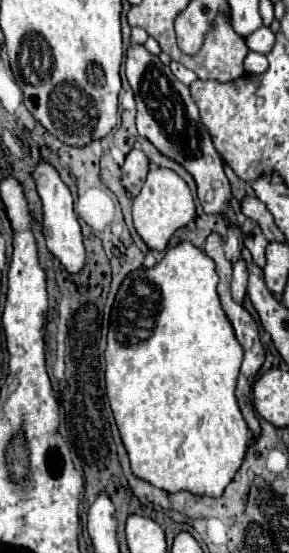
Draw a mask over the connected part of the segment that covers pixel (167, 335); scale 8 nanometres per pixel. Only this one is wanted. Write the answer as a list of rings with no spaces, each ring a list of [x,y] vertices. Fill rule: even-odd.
[[[181,242],[173,248],[169,248],[163,256],[163,260],[159,264],[155,264],[153,268],[145,270],[141,268],[139,272],[131,272],[115,298],[113,310],[111,310],[111,322],[109,322],[109,334],[107,334],[107,350],[105,350],[105,362],[107,362],[105,370],[106,394],[111,402],[111,410],[123,440],[123,446],[129,454],[131,460],[131,472],[139,478],[145,480],[149,484],[153,484],[159,490],[165,490],[169,494],[175,492],[191,492],[195,496],[209,496],[209,498],[219,498],[223,496],[227,484],[233,480],[235,472],[241,468],[241,462],[245,458],[247,446],[253,440],[251,430],[247,428],[247,422],[241,416],[241,410],[237,406],[237,398],[235,398],[235,386],[237,386],[237,376],[239,376],[239,368],[241,368],[241,360],[243,360],[243,348],[237,342],[233,328],[219,304],[219,296],[217,296],[217,282],[219,276],[215,272],[215,264],[213,260],[199,248],[195,248],[189,242]]]

